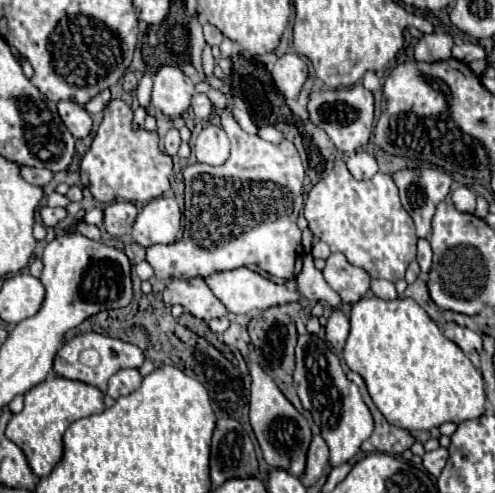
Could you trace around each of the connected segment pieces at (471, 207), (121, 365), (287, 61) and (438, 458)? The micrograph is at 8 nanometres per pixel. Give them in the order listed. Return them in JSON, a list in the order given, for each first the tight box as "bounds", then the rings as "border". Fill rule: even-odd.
[{"bounds":[451,187,475,213],"border":[[[455,187],[455,191],[451,193],[451,199],[459,211],[475,213],[475,193],[469,191],[467,187]]]},{"bounds":[55,333,145,391],"border":[[[85,333],[85,335],[75,335],[71,341],[67,341],[65,347],[59,349],[57,357],[55,357],[55,373],[67,379],[77,379],[83,383],[89,383],[93,387],[99,387],[101,391],[107,391],[107,381],[111,375],[115,375],[121,369],[129,369],[135,367],[139,369],[145,361],[143,351],[137,345],[119,341],[119,339],[111,339],[111,337],[103,337],[99,333]],[[91,361],[99,361],[99,365],[91,365]]]},{"bounds":[271,53,309,103],"border":[[[285,53],[283,57],[277,59],[271,75],[277,89],[291,103],[291,101],[297,101],[303,89],[303,83],[307,81],[309,69],[307,69],[307,63],[297,53]]]},{"bounds":[423,447,449,477],"border":[[[439,447],[439,449],[423,455],[423,465],[425,465],[425,469],[431,475],[439,477],[441,471],[443,471],[443,467],[445,467],[445,463],[447,463],[447,459],[449,459],[449,451],[445,447]]]}]

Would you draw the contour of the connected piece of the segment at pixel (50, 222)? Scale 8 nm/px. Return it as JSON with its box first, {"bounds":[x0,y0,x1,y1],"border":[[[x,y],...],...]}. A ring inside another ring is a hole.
{"bounds":[39,207,65,227],"border":[[[41,207],[39,215],[47,227],[55,227],[59,221],[65,219],[65,209],[63,207]]]}

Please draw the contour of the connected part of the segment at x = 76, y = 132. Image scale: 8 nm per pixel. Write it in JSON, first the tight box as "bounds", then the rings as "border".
{"bounds":[57,101,93,139],"border":[[[61,101],[57,105],[57,109],[59,109],[59,115],[61,115],[65,127],[71,131],[71,135],[75,139],[85,139],[91,133],[93,119],[81,105],[77,105],[73,101]]]}

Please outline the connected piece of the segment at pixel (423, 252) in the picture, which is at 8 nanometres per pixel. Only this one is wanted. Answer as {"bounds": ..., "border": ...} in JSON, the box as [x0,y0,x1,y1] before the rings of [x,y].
{"bounds":[417,239,431,273],"border":[[[419,239],[419,243],[417,243],[417,261],[419,261],[421,271],[429,273],[429,267],[431,267],[431,247],[429,247],[427,239]]]}

